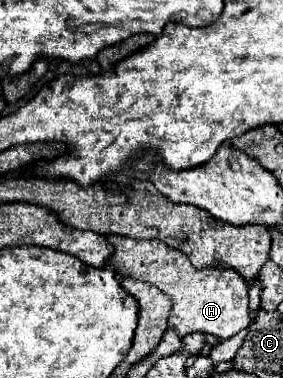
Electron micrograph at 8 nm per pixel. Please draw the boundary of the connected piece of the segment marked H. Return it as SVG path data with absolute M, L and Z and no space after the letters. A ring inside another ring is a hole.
M117 234L107 236L107 240L115 246L115 252L113 252L109 264L113 264L121 276L131 276L131 278L149 282L173 298L173 310L169 316L169 326L175 328L175 332L181 338L187 334L193 334L193 332L203 332L203 334L213 334L221 340L227 340L251 324L249 308L247 308L249 284L237 270L221 268L221 266L197 270L183 252L179 252L177 248L167 248L167 244L163 244L159 240L133 240L127 236L117 236Z

